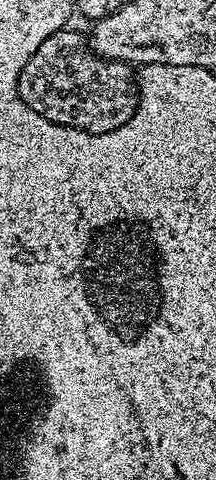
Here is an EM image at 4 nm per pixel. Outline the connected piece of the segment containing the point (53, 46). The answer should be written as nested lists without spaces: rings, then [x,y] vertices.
[[[73,29],[54,32],[32,52],[26,69],[20,71],[18,93],[34,113],[46,117],[49,125],[76,127],[101,135],[130,121],[140,103],[138,75],[133,64],[102,59],[92,50],[89,40]]]

